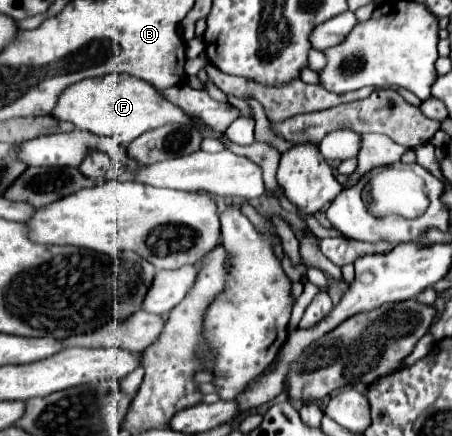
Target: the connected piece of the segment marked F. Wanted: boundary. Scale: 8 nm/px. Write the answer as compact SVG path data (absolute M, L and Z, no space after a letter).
M104 75L94 79L84 79L66 91L60 93L52 117L60 121L70 121L82 131L90 131L96 135L114 137L122 147L132 143L132 139L142 133L168 125L168 123L188 123L172 103L164 103L160 99L160 91L152 85L132 79L130 75Z

